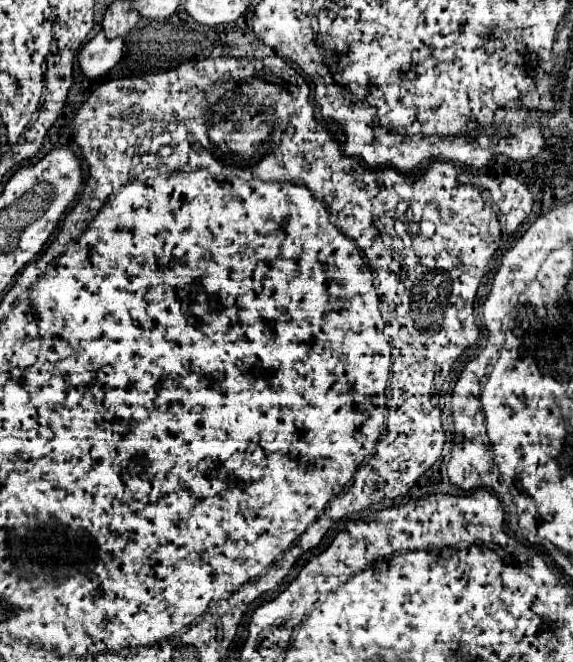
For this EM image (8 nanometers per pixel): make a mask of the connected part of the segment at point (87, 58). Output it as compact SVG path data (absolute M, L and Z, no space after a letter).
M99 31L79 53L79 65L83 73L91 79L97 79L105 75L109 69L113 69L123 53L123 39L107 39L103 31Z

